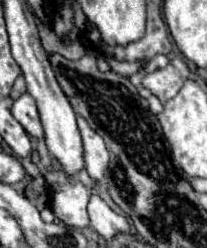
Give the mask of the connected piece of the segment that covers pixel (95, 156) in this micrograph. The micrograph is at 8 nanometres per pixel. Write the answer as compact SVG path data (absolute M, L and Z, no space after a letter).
M77 119L79 123L79 131L83 137L83 147L85 147L85 169L87 173L95 179L101 181L107 173L109 167L109 151L101 139L101 135L97 135L87 123L85 119Z

